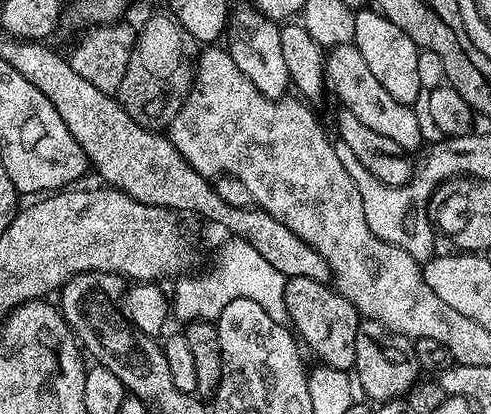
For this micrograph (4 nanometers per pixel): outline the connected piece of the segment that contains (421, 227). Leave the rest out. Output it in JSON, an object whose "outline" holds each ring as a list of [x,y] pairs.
{"outline":[[[337,138],[334,142],[336,157],[339,158],[341,165],[356,184],[356,189],[360,192],[360,199],[363,202],[364,221],[368,221],[368,229],[380,237],[380,241],[388,241],[404,253],[408,253],[416,260],[425,261],[435,254],[434,237],[436,230],[430,221],[430,215],[427,211],[427,198],[441,182],[441,164],[426,159],[422,163],[422,168],[417,168],[416,174],[410,182],[404,185],[388,186],[384,185],[379,178],[365,169],[356,158],[356,153],[344,143],[342,139]]]}

